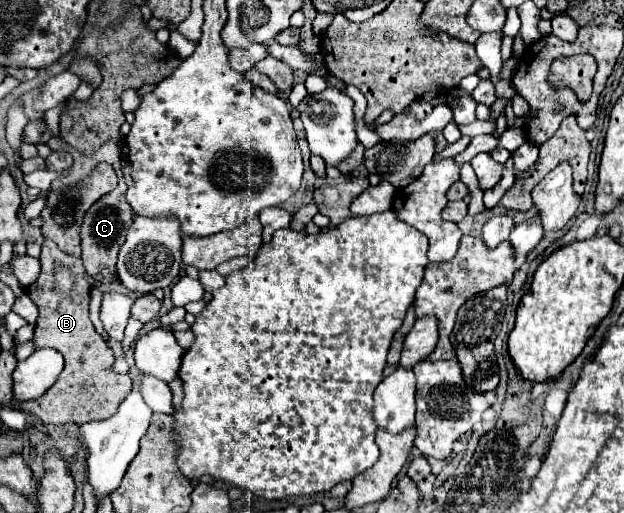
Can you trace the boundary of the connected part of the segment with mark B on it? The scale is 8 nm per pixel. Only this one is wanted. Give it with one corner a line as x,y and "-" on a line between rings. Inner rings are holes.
43,240
43,252
41,252
41,274
35,284
25,288
25,294
37,304
39,308
39,320
35,326
33,344
35,350
53,348
59,350
65,358
65,368
59,374
57,382
37,400
29,400
21,404
21,410
31,411
40,418
44,424
83,424
91,420
105,420
111,418
119,406
119,402
129,394
133,380
125,374
115,374
113,368
113,352
107,346
107,342
95,332
95,326
89,320
89,288
91,284
85,280
85,266
61,252
61,248
51,240
-
55,262
65,262
73,274
75,274
75,288
69,298
57,294
53,290
53,268

